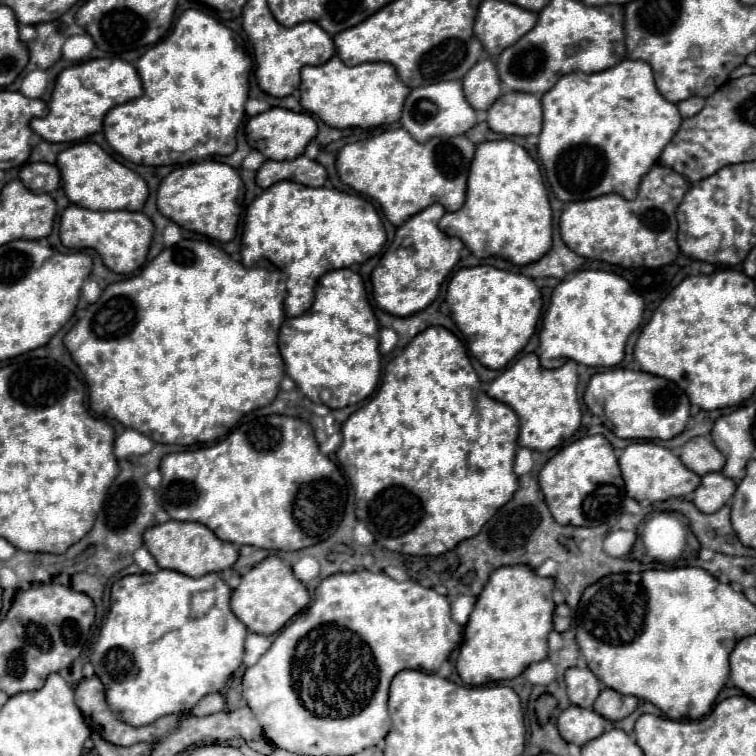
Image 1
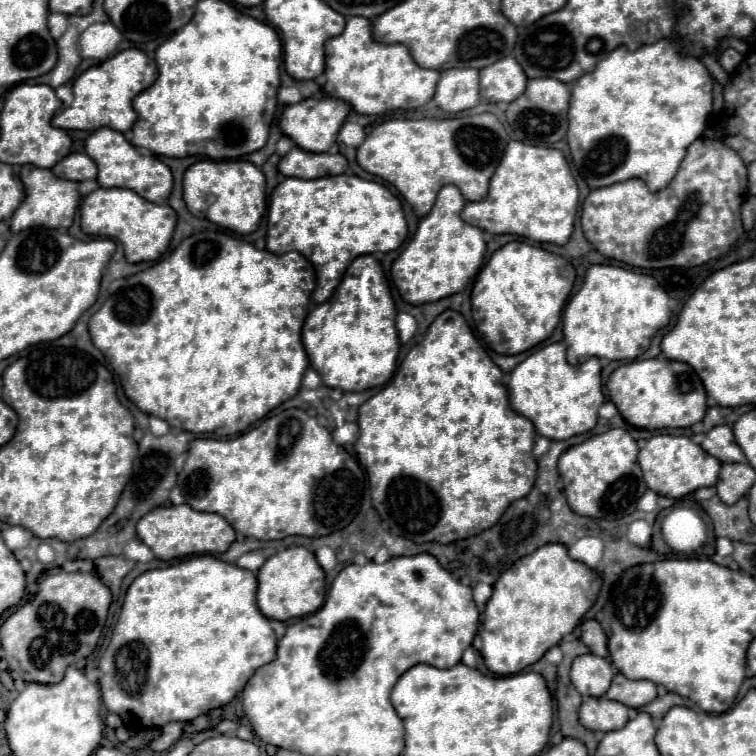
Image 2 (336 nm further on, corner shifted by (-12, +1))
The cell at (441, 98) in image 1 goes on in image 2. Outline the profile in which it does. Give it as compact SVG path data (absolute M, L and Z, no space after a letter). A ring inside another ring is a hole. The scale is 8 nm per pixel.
M448 69L440 73L434 103L446 113L460 113L476 107L480 101L480 85L476 69Z

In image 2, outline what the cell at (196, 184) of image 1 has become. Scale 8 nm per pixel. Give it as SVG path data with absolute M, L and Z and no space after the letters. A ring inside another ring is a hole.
M204 159L188 167L184 173L184 201L194 217L210 219L224 229L246 235L256 231L266 211L266 179L254 163L244 159L220 163Z

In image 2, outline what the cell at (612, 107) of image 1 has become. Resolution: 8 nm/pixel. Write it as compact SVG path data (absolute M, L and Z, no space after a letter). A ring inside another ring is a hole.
M660 39L658 43L644 45L644 47L636 49L636 51L628 51L626 47L614 49L590 73L584 73L580 79L576 79L572 83L572 97L570 97L570 109L568 109L568 133L566 133L566 139L568 139L568 147L570 147L570 155L572 155L574 167L586 179L586 183L588 183L590 189L600 189L600 187L606 187L606 185L612 185L612 183L636 177L636 179L642 179L648 185L650 191L660 191L676 175L676 171L678 171L678 167L680 167L680 163L682 163L682 159L686 155L688 145L702 135L702 131L704 131L704 127L708 123L710 111L712 111L712 77L710 77L708 69L698 59L694 59L694 57L684 57L682 59L680 53L678 53L678 47L672 41Z

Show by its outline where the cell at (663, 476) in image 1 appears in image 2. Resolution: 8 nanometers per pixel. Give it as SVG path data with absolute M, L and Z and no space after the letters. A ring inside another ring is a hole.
M666 433L654 435L646 441L646 445L640 449L638 463L642 467L648 489L670 499L686 497L700 487L712 487L718 481L722 465L716 457L708 455L700 445L692 443L692 439L684 435L666 435Z

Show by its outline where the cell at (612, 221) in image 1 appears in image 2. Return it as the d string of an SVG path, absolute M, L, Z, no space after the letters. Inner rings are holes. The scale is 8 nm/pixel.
M696 139L672 179L672 183L652 193L642 179L628 179L616 185L590 191L582 205L582 227L586 239L604 255L640 269L662 267L698 267L710 259L724 255L730 245L742 235L740 205L746 197L746 165L722 141Z

